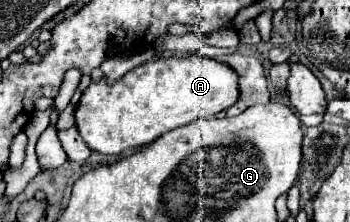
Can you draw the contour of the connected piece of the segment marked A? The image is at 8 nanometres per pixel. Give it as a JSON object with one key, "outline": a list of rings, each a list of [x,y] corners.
{"outline":[[[183,56],[183,58],[171,58],[171,60],[151,60],[147,64],[141,64],[127,72],[119,82],[113,86],[107,84],[103,78],[101,82],[91,82],[91,86],[83,92],[77,110],[75,110],[75,124],[83,136],[83,140],[89,144],[91,150],[101,154],[123,154],[127,150],[135,150],[141,146],[151,144],[165,132],[189,124],[199,118],[209,118],[225,110],[225,106],[233,106],[239,96],[239,76],[235,70],[231,70],[227,64],[221,64],[217,60],[207,60],[203,56]]]}

